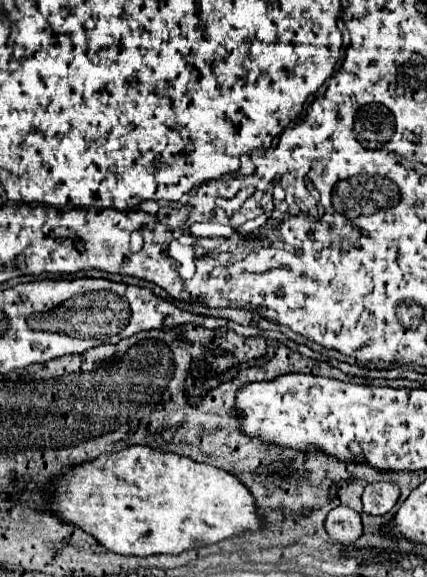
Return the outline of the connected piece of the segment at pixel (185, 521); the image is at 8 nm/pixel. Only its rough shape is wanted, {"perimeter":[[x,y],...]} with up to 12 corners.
{"perimeter":[[131,446],[55,480],[51,510],[125,556],[267,520],[237,476]]}

